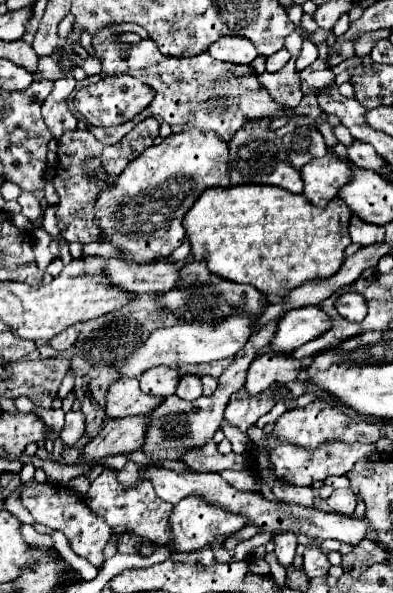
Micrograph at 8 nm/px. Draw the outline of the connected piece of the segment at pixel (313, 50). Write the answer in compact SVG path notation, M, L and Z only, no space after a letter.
M305 39L305 41L303 41L303 49L301 49L301 53L299 53L297 61L295 61L295 69L297 69L297 71L303 71L303 69L309 67L315 59L317 59L317 47L315 47L309 39Z

